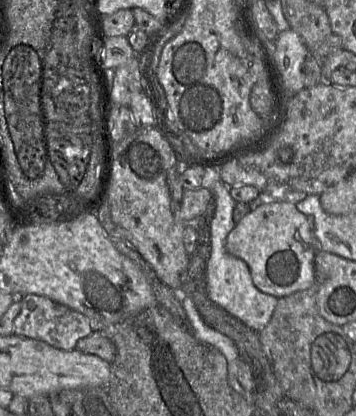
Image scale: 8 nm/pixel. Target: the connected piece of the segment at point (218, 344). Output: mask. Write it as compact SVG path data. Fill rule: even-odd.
M183 296L181 304L189 321L191 333L204 345L216 348L224 354L227 361L227 381L236 392L242 391L242 387L237 380L239 355L233 341L203 321L192 296Z

